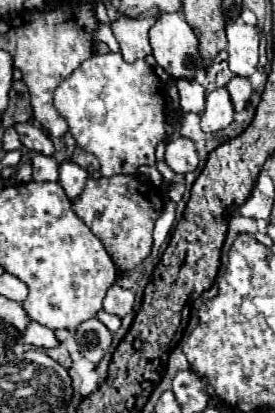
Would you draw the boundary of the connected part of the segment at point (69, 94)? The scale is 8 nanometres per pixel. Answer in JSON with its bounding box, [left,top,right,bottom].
[54,52,166,178]

